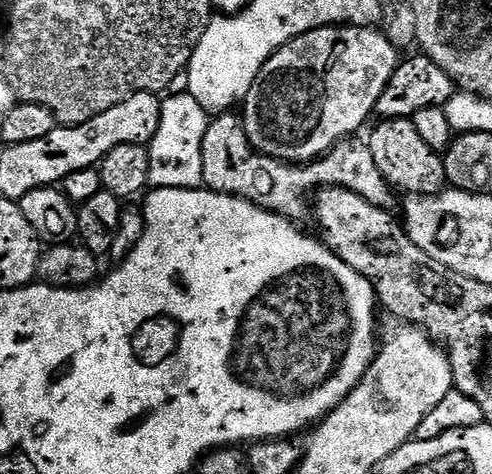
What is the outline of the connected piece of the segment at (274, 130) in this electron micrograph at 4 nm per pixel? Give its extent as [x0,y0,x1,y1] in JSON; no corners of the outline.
[242,26,398,165]

